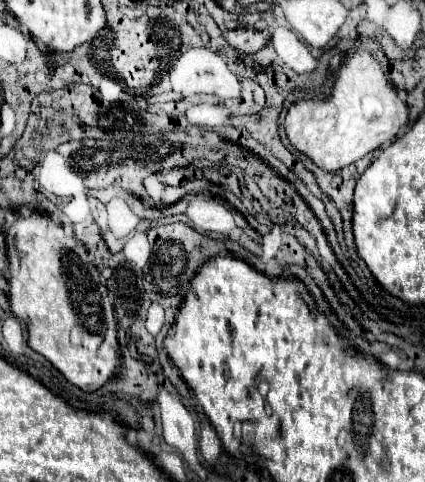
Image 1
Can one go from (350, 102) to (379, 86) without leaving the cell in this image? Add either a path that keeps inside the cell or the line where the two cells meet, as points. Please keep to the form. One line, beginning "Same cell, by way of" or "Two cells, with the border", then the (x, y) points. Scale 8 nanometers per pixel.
Same cell, by way of (376, 86)

